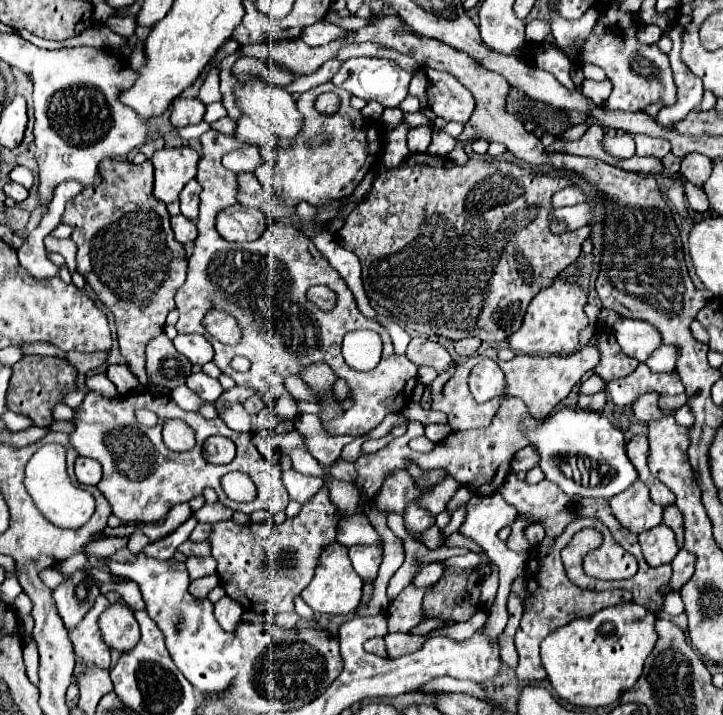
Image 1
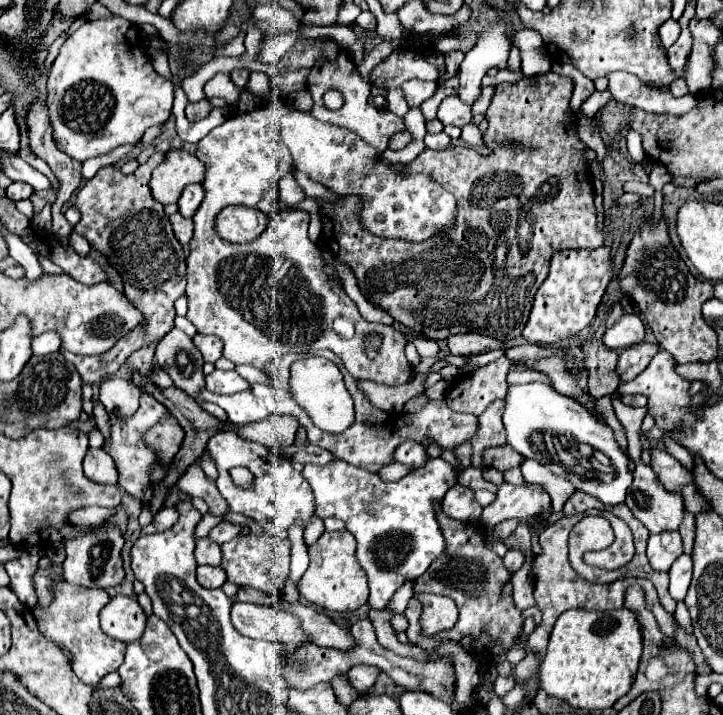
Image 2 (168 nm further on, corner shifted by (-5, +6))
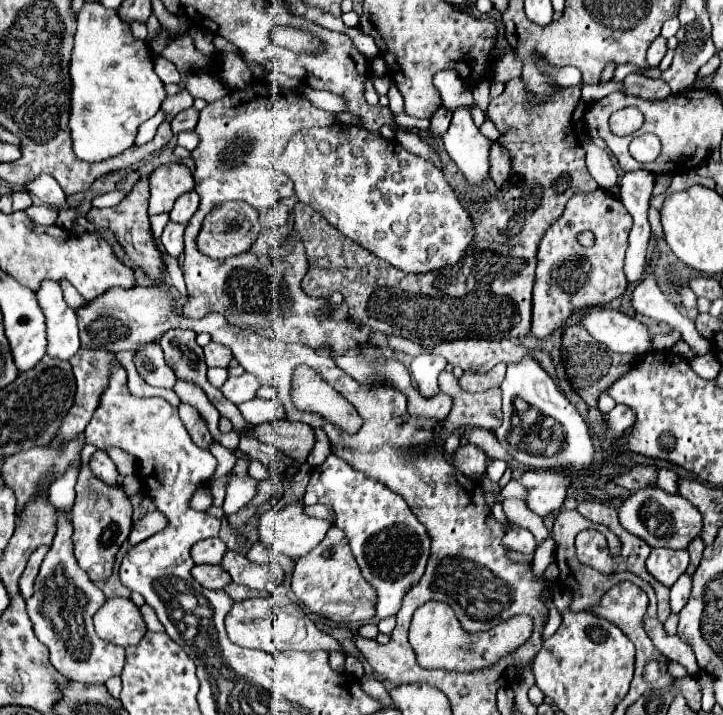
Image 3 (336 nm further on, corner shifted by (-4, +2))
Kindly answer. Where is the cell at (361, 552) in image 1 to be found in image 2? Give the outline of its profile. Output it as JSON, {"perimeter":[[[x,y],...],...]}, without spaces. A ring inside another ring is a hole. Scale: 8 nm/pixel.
{"perimeter":[[[443,458],[409,472],[399,482],[383,482],[377,474],[355,468],[343,460],[331,464],[305,464],[303,476],[315,496],[319,518],[339,518],[357,540],[357,560],[369,578],[369,606],[383,608],[395,590],[407,580],[419,578],[431,562],[445,552],[445,538],[437,522],[435,506],[457,482],[455,472]]]}

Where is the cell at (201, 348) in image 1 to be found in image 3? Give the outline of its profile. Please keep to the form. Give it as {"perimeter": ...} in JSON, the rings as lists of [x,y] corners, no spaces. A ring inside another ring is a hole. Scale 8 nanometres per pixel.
{"perimeter":[[[210,342],[208,346],[204,346],[204,354],[206,354],[206,364],[208,366],[218,366],[218,368],[228,368],[230,360],[232,360],[232,352],[228,352],[228,348]]]}

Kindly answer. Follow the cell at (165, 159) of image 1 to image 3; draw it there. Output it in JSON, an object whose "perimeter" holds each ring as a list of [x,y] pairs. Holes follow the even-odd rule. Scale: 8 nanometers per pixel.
{"perimeter":[[[166,164],[156,168],[150,174],[148,212],[150,214],[170,212],[174,202],[190,190],[194,190],[194,178],[184,164]]]}

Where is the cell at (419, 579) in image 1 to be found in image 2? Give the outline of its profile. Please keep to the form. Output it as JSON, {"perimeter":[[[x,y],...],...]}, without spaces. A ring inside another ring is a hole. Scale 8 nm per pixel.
{"perimeter":[[[409,582],[409,584],[405,584],[405,588],[399,588],[399,590],[393,594],[393,598],[391,598],[393,612],[403,614],[403,610],[407,608],[407,602],[413,598],[413,588],[415,588],[415,582]]]}

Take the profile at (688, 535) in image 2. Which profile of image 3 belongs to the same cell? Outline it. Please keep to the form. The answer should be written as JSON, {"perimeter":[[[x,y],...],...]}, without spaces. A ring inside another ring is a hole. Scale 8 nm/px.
{"perimeter":[[[698,538],[698,540],[692,540],[692,544],[688,546],[688,552],[690,552],[690,566],[688,566],[688,574],[692,576],[694,572],[696,572],[696,568],[698,568],[698,564],[700,564],[700,558],[702,558],[702,552],[704,552],[704,548],[706,548],[706,544]]]}

